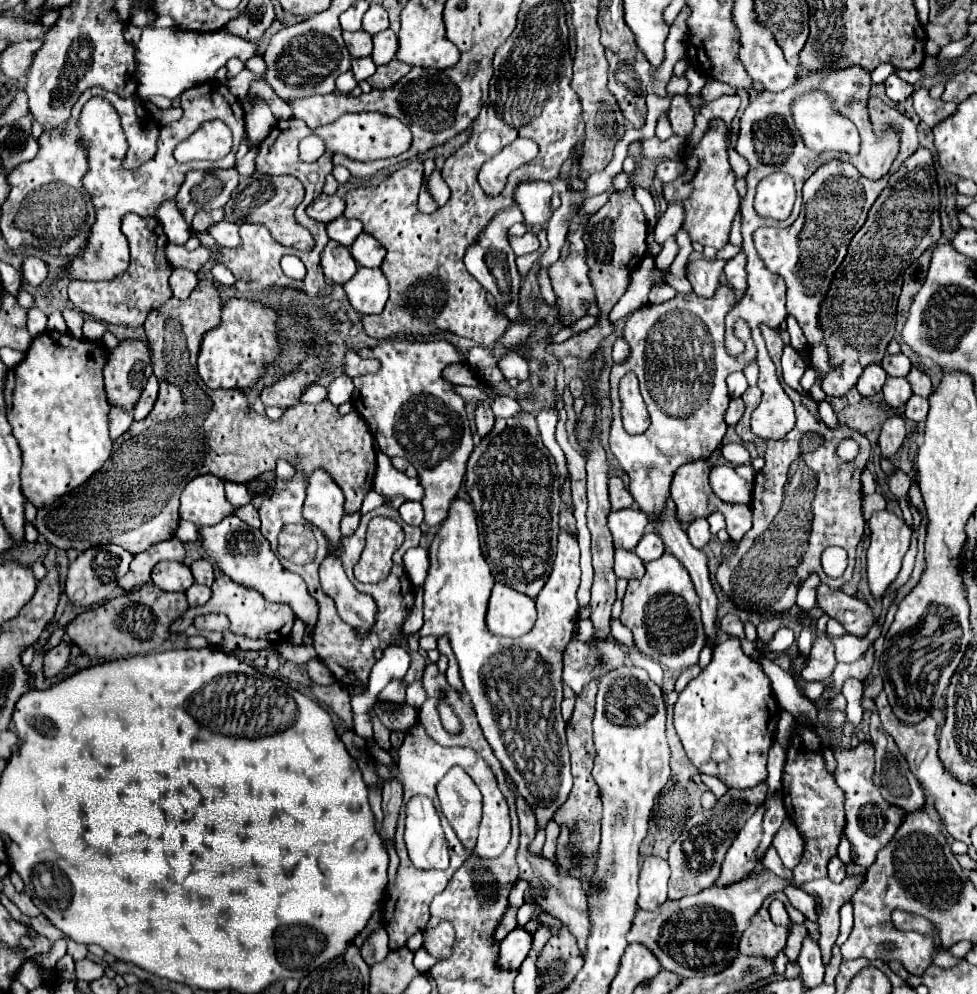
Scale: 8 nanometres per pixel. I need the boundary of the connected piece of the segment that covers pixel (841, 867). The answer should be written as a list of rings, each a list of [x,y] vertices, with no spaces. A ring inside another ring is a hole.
[[[839,856],[829,862],[829,878],[833,882],[841,882],[845,878],[845,864],[839,860]]]

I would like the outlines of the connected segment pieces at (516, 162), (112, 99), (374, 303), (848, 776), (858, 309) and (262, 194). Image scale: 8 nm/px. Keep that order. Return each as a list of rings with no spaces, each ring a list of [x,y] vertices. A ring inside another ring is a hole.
[[[518,138],[515,142],[505,146],[481,167],[477,177],[481,188],[489,196],[497,196],[501,192],[501,188],[505,186],[509,172],[519,168],[521,164],[533,160],[538,151],[535,141],[527,140],[527,138]]]
[[[95,88],[95,96],[103,96],[119,114],[121,126],[129,144],[129,150],[123,160],[125,170],[135,170],[145,164],[157,152],[157,138],[159,138],[159,124],[147,112],[145,104],[133,98],[119,98],[113,92],[105,92]],[[143,104],[143,110],[141,110]]]
[[[359,268],[357,274],[343,284],[343,290],[359,314],[379,314],[389,296],[387,280],[379,268]]]
[[[869,742],[859,744],[855,750],[835,750],[835,758],[837,758],[835,782],[845,794],[845,814],[847,814],[845,836],[851,842],[851,858],[857,864],[869,868],[875,862],[877,852],[893,838],[895,828],[903,818],[903,810],[899,806],[885,802],[879,796],[879,790],[871,784],[873,746]]]
[[[917,148],[893,174],[885,190],[871,206],[865,224],[851,238],[845,260],[833,276],[831,288],[823,302],[819,320],[823,324],[827,346],[835,356],[835,372],[825,376],[823,392],[833,398],[845,396],[859,380],[863,368],[881,362],[895,334],[895,308],[903,284],[903,272],[911,258],[919,258],[929,246],[941,238],[939,224],[939,186],[933,154],[927,148]],[[895,212],[901,218],[893,218]]]
[[[253,172],[251,176],[243,176],[239,186],[235,188],[229,204],[225,206],[225,218],[229,222],[251,222],[251,224],[265,224],[275,240],[279,240],[283,246],[291,246],[297,250],[311,250],[313,248],[313,236],[307,232],[295,230],[293,212],[303,200],[303,186],[293,176],[269,176],[261,172]]]

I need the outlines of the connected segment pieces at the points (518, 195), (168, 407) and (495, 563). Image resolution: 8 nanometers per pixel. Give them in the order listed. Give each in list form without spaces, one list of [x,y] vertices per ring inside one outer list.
[[[525,180],[519,182],[513,190],[513,200],[519,204],[525,224],[541,224],[545,226],[551,218],[551,194],[553,186],[543,180]]]
[[[201,280],[197,284],[197,288],[191,292],[191,296],[187,300],[177,300],[177,298],[169,298],[161,308],[155,308],[149,312],[147,320],[145,320],[145,334],[147,334],[147,340],[151,344],[151,350],[153,350],[153,372],[159,380],[159,396],[157,396],[157,402],[153,406],[153,410],[149,412],[149,416],[145,420],[139,420],[139,422],[133,422],[131,428],[127,430],[127,436],[129,440],[115,440],[113,442],[113,452],[111,452],[111,458],[107,460],[107,464],[95,472],[83,486],[79,486],[77,490],[57,498],[51,506],[43,506],[37,510],[37,518],[35,518],[35,528],[37,532],[45,538],[45,542],[49,542],[51,546],[55,548],[61,548],[61,550],[69,550],[69,548],[75,548],[79,552],[95,546],[95,544],[109,544],[109,542],[115,542],[119,546],[123,546],[127,552],[133,552],[133,554],[139,554],[147,548],[151,548],[153,544],[157,544],[159,540],[169,540],[175,530],[177,530],[177,524],[179,524],[179,514],[177,514],[177,508],[179,508],[179,494],[183,492],[185,484],[197,476],[197,474],[213,474],[225,482],[237,482],[237,484],[249,484],[253,482],[257,476],[261,476],[263,472],[275,472],[275,464],[279,458],[287,460],[295,470],[303,472],[307,478],[317,470],[325,470],[331,478],[337,483],[337,486],[343,490],[345,494],[345,512],[347,514],[353,514],[353,512],[359,512],[361,508],[361,502],[372,489],[373,479],[375,476],[375,448],[373,448],[373,436],[371,432],[367,432],[367,424],[363,424],[363,418],[359,418],[357,412],[351,412],[351,414],[345,414],[341,416],[337,412],[337,408],[329,402],[329,400],[323,400],[319,404],[297,404],[293,408],[287,408],[287,412],[279,418],[279,420],[269,420],[267,416],[259,416],[255,410],[251,410],[249,406],[249,400],[247,396],[241,392],[241,390],[211,390],[203,384],[201,376],[197,374],[197,352],[199,352],[199,340],[203,338],[203,334],[211,328],[215,328],[221,320],[221,298],[213,286],[211,280]]]
[[[517,412],[511,418],[495,418],[491,432],[479,440],[479,444],[473,448],[469,456],[465,488],[477,512],[481,552],[491,568],[495,582],[511,586],[513,590],[523,592],[529,598],[537,598],[537,594],[541,592],[543,584],[549,578],[557,550],[561,496],[559,496],[559,474],[555,472],[551,454],[541,442],[537,420],[533,418],[533,414]]]

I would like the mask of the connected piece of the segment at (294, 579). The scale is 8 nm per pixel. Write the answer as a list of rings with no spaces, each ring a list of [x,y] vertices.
[[[233,514],[233,516],[223,518],[215,526],[199,528],[199,534],[201,534],[201,540],[203,540],[205,552],[219,564],[221,572],[227,574],[233,582],[259,592],[267,602],[289,604],[293,608],[295,616],[301,618],[309,626],[309,630],[315,626],[315,622],[317,622],[317,602],[307,592],[305,580],[299,574],[289,572],[287,568],[281,566],[279,558],[271,550],[269,540],[265,540],[265,536],[261,532],[259,532],[259,536],[255,536],[255,542],[249,542],[245,534],[253,534],[253,530],[239,516]]]

